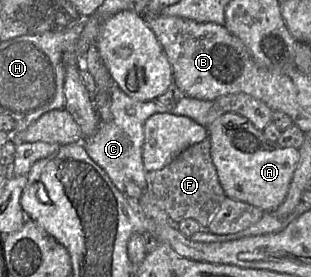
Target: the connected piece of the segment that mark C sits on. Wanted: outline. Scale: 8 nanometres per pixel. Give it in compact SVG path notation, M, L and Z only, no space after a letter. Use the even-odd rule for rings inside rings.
M96 44L89 46L86 53L87 70L93 76L96 85L109 87L112 103L111 122L99 124L97 132L89 137L83 138L83 145L93 161L95 161L109 176L116 188L126 196L126 182L131 180L145 190L147 172L144 167L142 151L144 144L144 123L156 113L171 112L170 107L160 104L157 99L150 101L138 101L129 97L114 82L106 67L102 63Z

